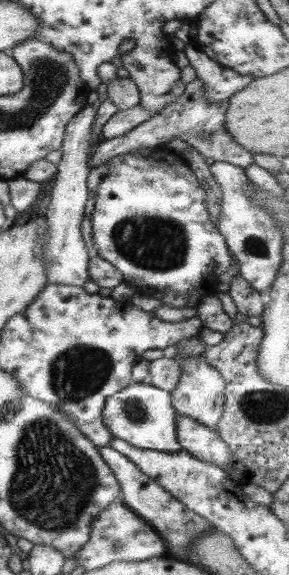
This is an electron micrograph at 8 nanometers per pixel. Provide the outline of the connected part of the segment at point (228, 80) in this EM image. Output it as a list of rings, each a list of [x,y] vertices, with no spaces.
[[[191,43],[184,44],[180,48],[193,68],[196,78],[204,84],[204,99],[208,101],[219,102],[228,99],[253,80],[251,76],[241,76],[240,73],[219,66]]]

